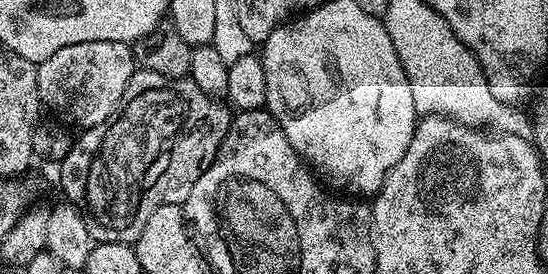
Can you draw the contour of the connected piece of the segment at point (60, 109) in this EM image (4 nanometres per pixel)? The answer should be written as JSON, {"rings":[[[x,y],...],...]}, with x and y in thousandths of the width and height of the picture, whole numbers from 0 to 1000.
{"rings":[[[157,150],[111,172],[104,201],[69,226],[68,332],[73,372],[109,427],[117,460],[168,471],[201,442],[232,354],[232,314],[248,259],[241,168],[230,150]]]}

